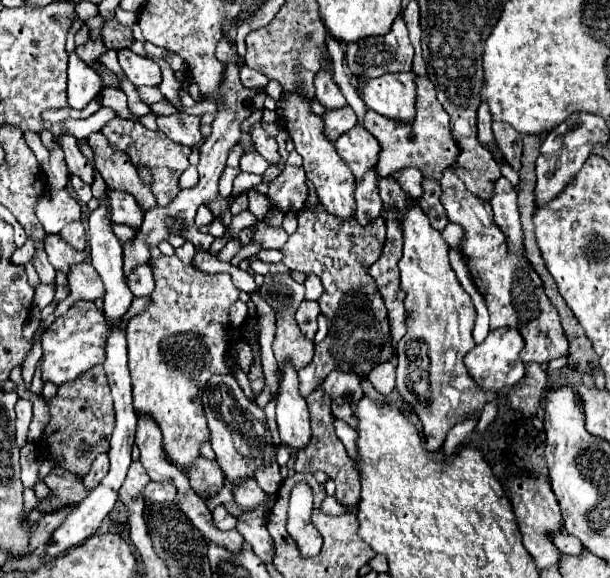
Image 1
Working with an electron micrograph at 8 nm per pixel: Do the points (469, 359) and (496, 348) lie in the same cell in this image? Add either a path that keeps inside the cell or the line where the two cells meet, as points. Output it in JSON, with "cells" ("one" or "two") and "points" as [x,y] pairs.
{"cells":"one","points":[[480,358]]}

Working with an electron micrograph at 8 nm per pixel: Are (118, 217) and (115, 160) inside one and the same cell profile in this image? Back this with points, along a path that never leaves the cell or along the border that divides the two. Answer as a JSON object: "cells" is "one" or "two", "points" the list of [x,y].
{"cells":"two","points":[[109,186],[113,189],[124,189],[132,194],[138,206],[147,213]]}

